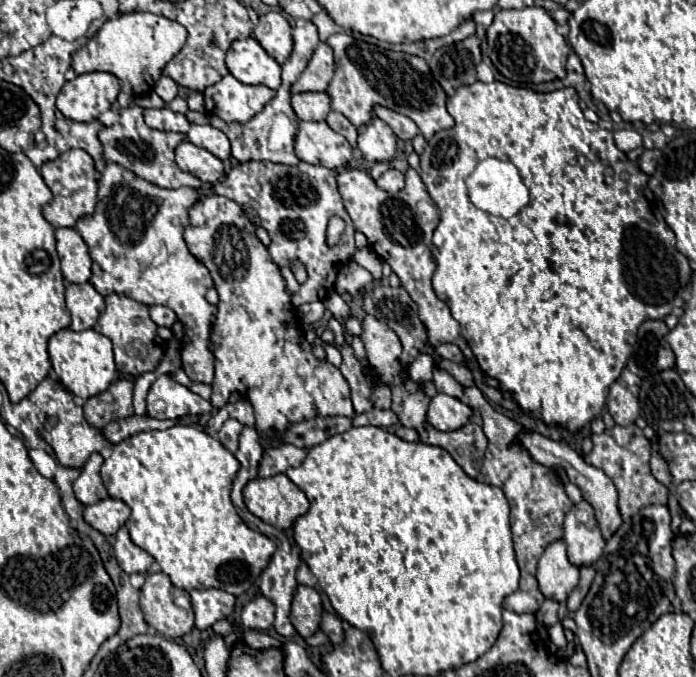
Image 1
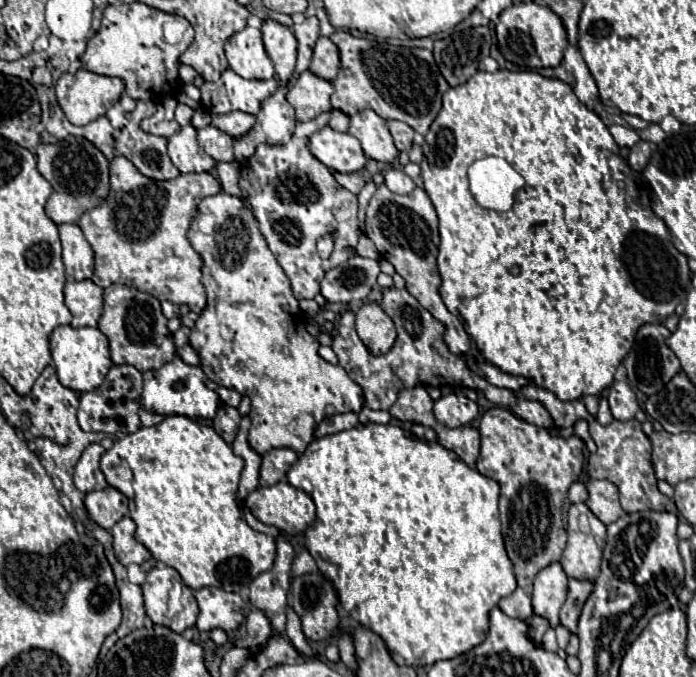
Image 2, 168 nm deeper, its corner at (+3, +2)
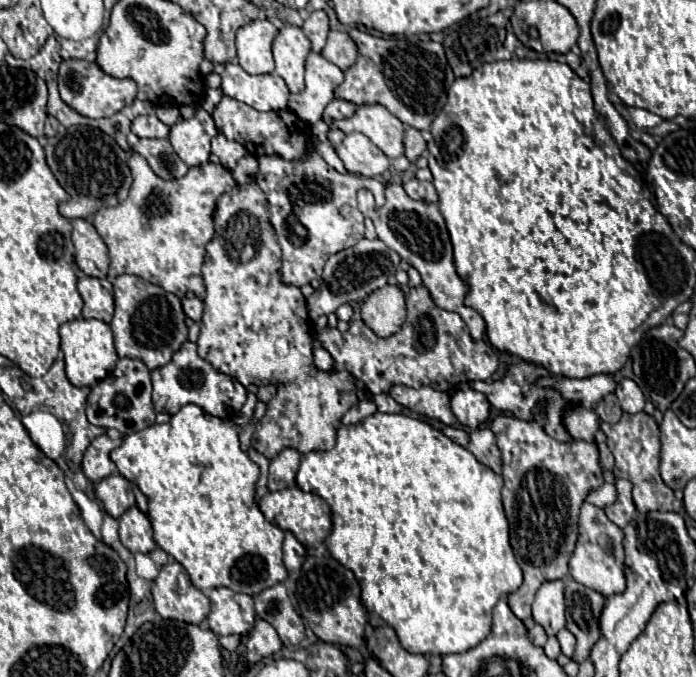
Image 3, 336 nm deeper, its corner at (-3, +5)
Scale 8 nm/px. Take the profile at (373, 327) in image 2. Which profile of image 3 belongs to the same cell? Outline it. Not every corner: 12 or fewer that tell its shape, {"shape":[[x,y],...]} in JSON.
{"shape":[[378,288],[362,304],[362,320],[378,336],[400,330],[404,292]]}

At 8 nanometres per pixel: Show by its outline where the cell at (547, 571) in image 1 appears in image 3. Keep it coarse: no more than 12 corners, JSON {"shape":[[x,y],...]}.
{"shape":[[544,582],[532,618],[548,636],[564,628],[564,584]]}

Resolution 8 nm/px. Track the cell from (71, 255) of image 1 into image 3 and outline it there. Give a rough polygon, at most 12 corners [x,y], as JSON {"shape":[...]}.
{"shape":[[72,220],[74,258],[88,276],[106,278],[110,256],[96,228]]}

